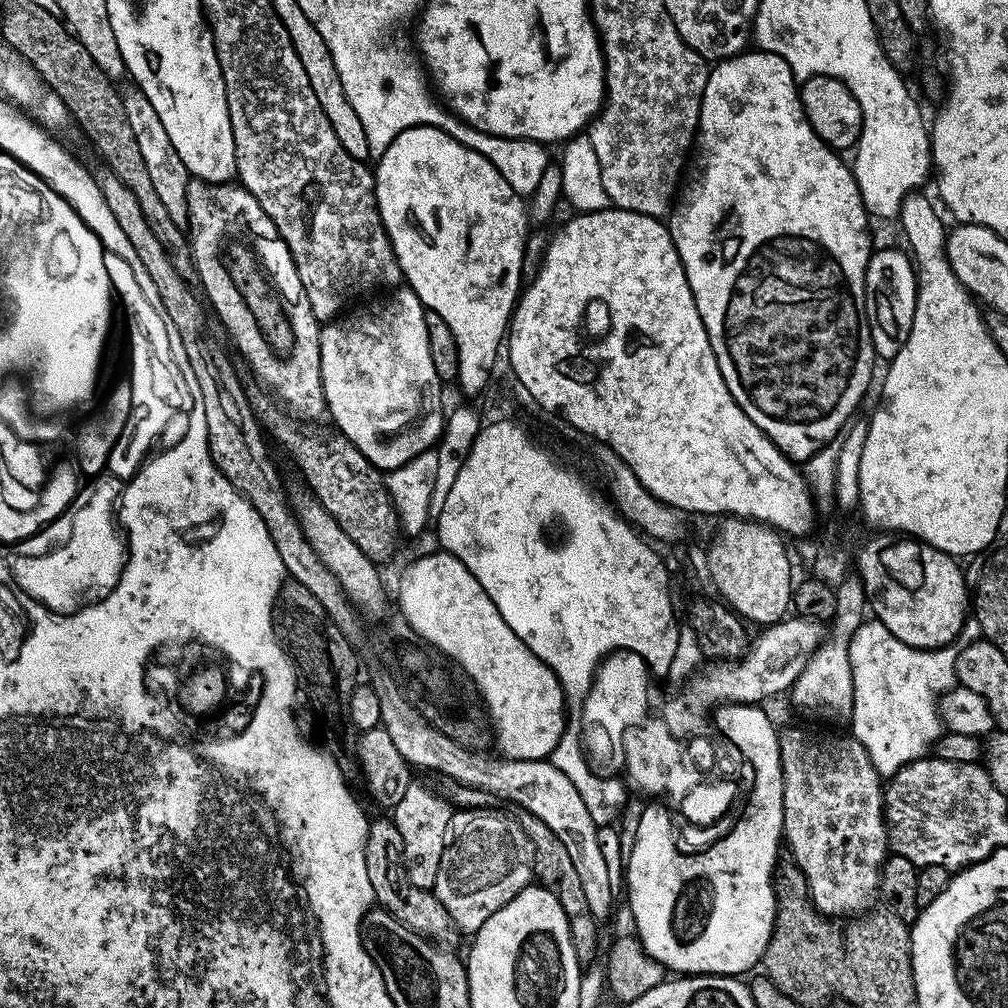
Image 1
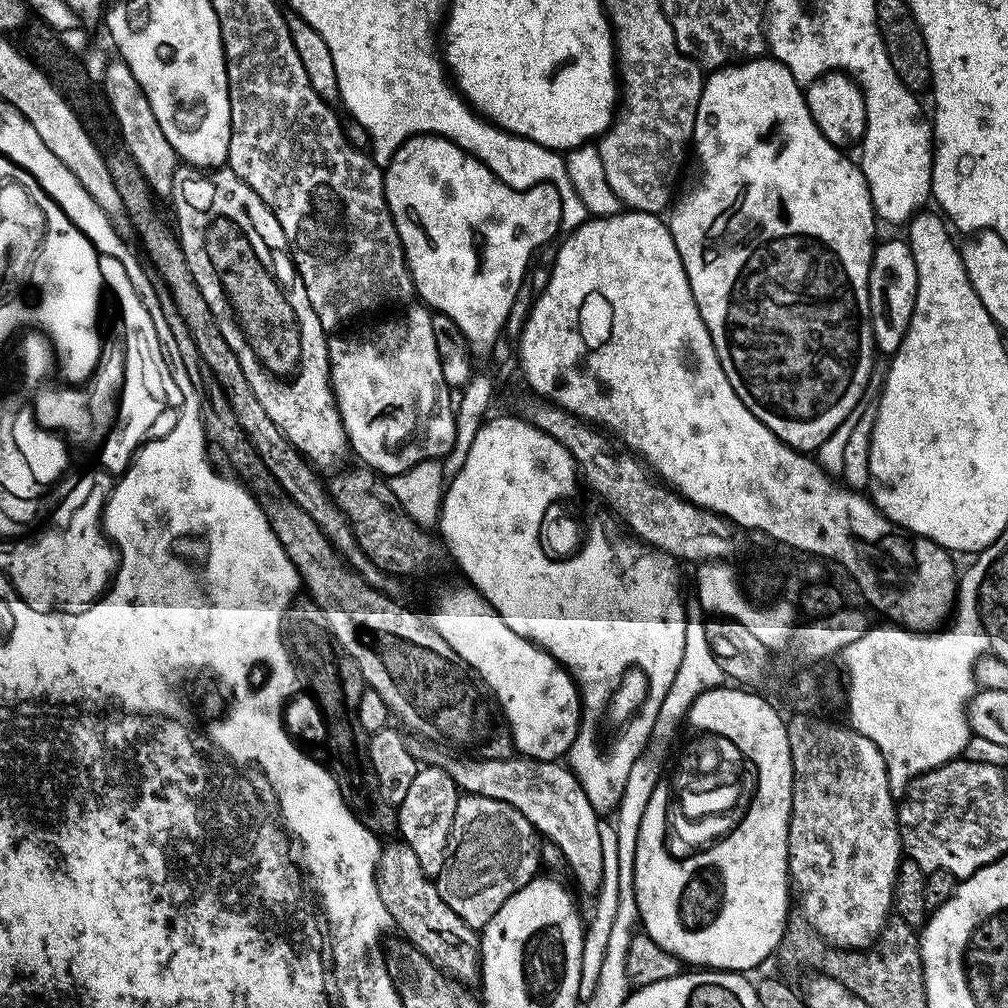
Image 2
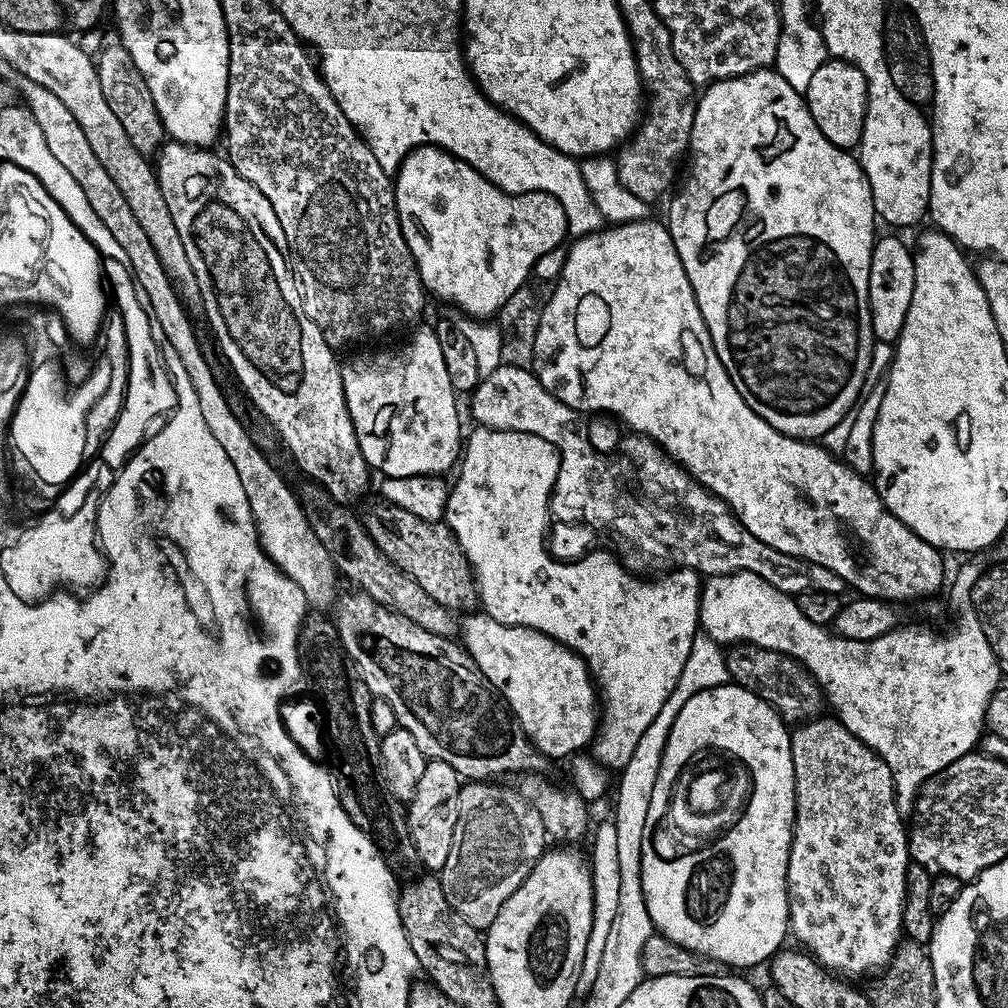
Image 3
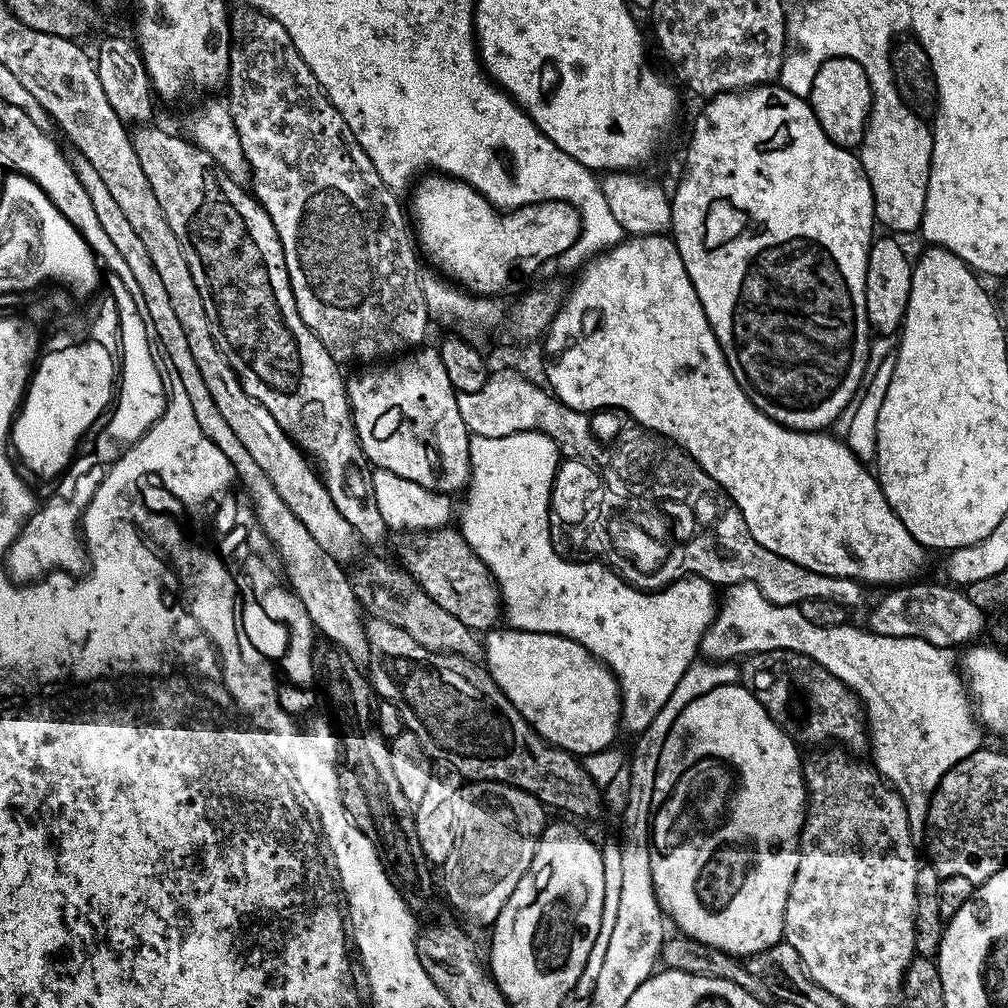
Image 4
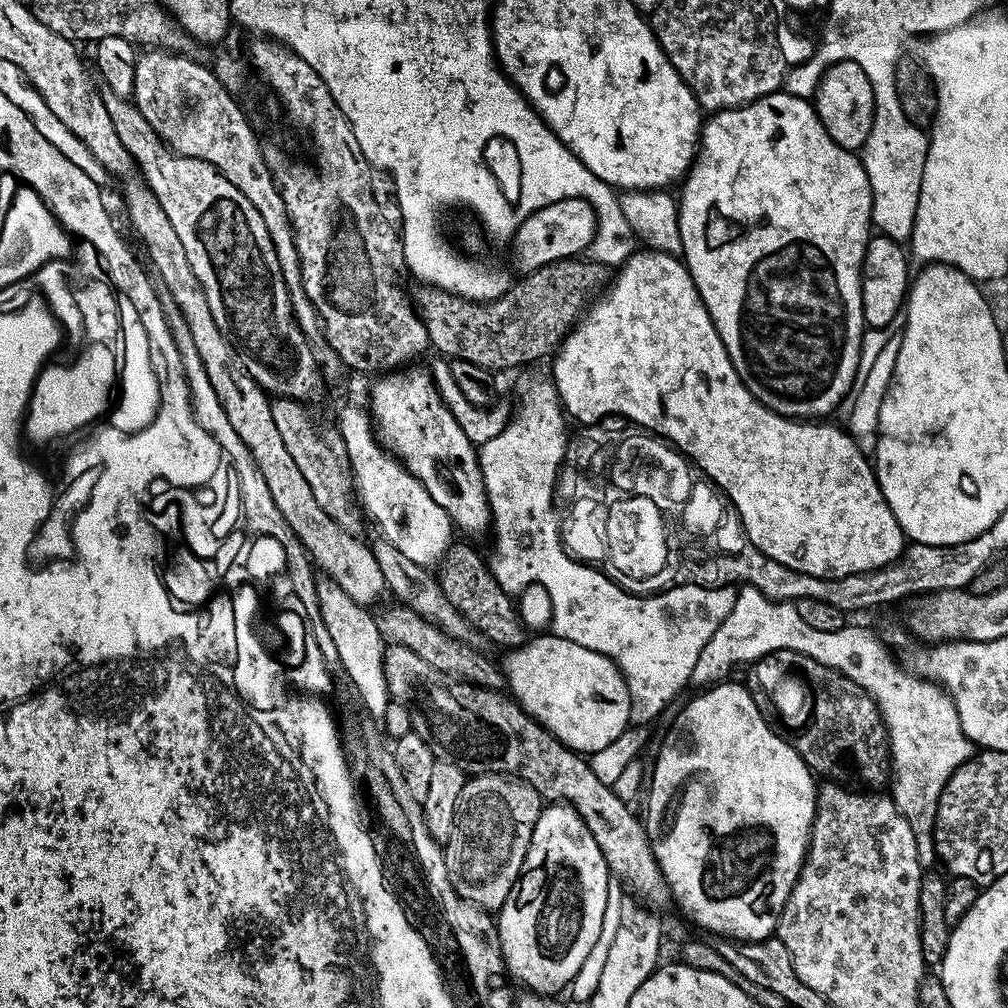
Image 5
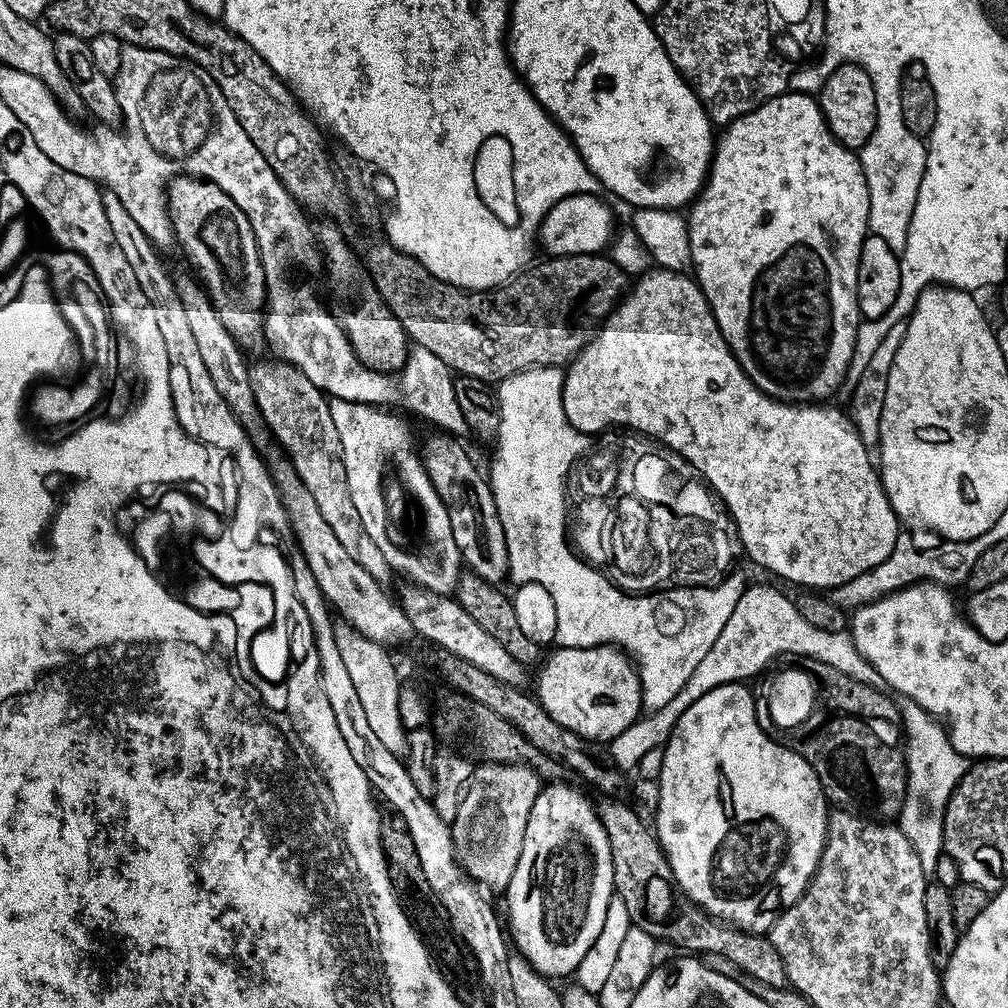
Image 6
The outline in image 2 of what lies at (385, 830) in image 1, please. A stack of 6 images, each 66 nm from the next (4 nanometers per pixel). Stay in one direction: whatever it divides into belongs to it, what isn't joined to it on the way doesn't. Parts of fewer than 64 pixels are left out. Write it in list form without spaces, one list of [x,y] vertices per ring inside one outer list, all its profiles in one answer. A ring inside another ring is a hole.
[[[402,838],[389,839],[381,847],[376,885],[382,906],[386,906],[395,931],[400,931],[407,943],[426,954],[426,958],[433,960],[440,971],[453,980],[465,986],[475,985],[479,981],[481,933],[462,922],[462,918],[458,918],[458,914],[454,914],[454,910],[442,902],[435,879],[427,876],[422,866],[418,866],[418,857]]]

